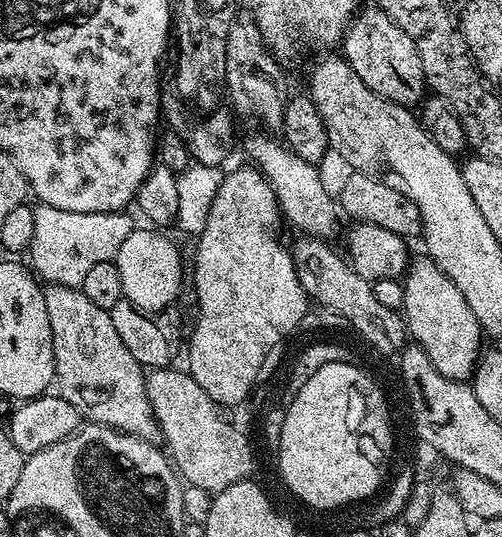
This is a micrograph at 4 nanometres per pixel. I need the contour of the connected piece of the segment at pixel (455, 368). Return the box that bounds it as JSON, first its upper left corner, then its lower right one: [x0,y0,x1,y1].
[403,255,483,381]

